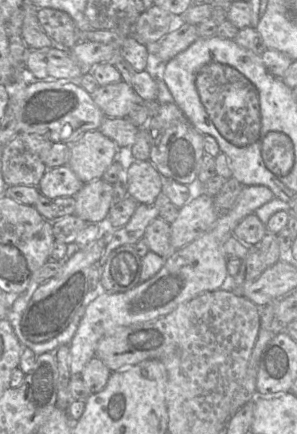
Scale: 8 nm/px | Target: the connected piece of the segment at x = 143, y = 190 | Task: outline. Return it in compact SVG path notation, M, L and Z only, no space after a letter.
M135 161L126 171L128 195L138 204L150 204L162 195L163 177L149 161Z

